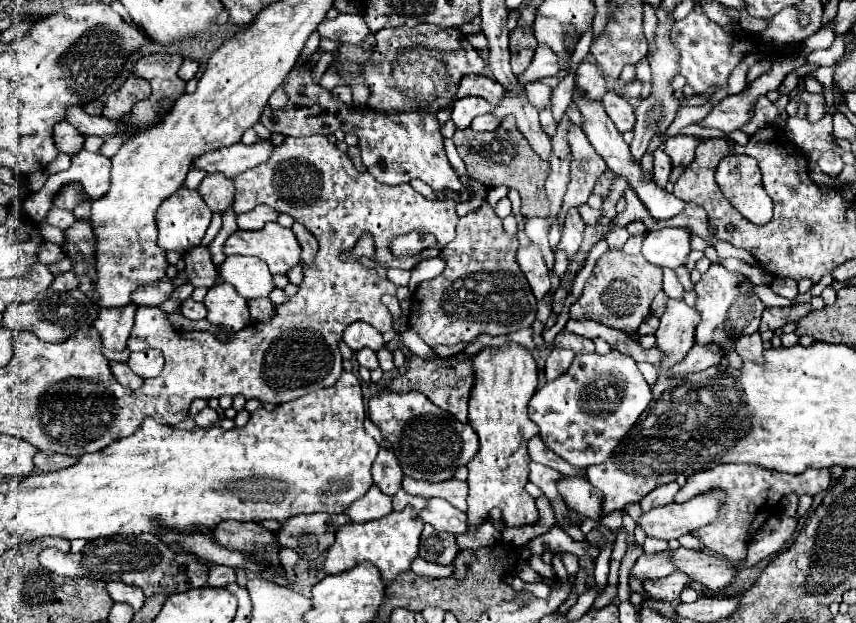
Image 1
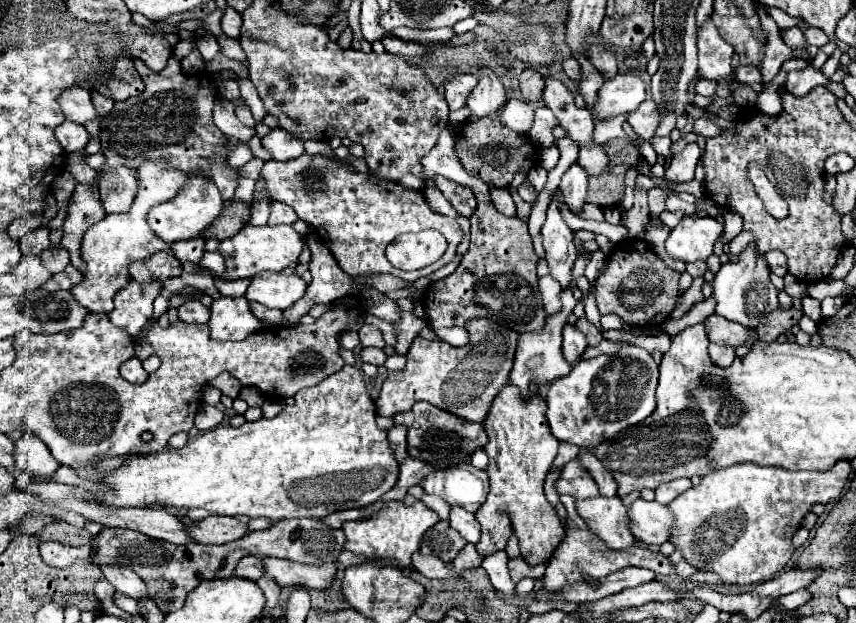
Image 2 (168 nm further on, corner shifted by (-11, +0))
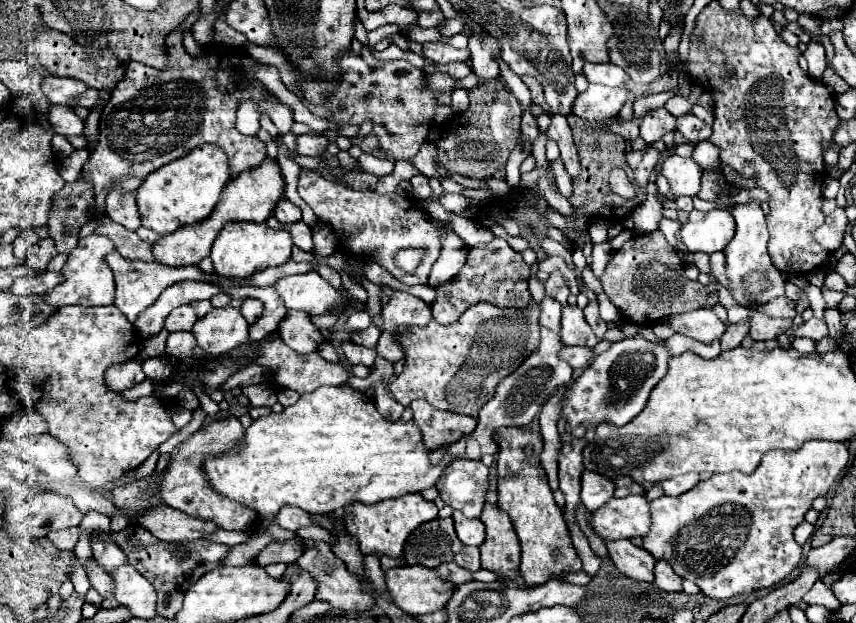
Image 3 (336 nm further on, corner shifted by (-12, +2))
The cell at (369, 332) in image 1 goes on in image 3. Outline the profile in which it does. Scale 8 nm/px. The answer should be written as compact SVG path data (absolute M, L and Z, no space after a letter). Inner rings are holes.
M371 324L371 326L365 328L365 330L353 332L353 334L351 334L351 340L353 340L355 344L365 346L365 348L375 348L379 336L381 336L381 330L379 330L375 324Z

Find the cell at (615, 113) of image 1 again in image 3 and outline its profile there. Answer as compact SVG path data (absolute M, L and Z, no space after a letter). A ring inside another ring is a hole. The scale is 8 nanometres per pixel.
M655 108L641 120L641 138L647 144L657 142L665 132L675 130L675 124L677 118L673 114L669 114L665 108Z

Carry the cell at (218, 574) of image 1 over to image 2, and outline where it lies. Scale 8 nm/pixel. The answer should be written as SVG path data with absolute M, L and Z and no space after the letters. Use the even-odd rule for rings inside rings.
M246 556L236 566L236 576L258 580L264 574L264 556Z

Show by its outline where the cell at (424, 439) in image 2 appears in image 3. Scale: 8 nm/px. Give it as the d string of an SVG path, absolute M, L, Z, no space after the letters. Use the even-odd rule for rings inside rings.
M413 400L411 410L429 450L439 450L443 446L455 444L461 436L471 434L477 424L477 420L471 416L437 410L427 404L427 400Z

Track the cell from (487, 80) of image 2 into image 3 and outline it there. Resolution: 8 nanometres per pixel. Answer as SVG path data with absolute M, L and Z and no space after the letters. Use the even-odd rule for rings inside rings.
M477 34L469 36L469 52L471 52L471 62L473 62L471 70L473 70L473 74L477 74L479 86L483 86L491 78L499 76L499 66L493 60L493 54L499 52L499 46L501 46L501 42L493 36L489 36L489 38L477 36Z

